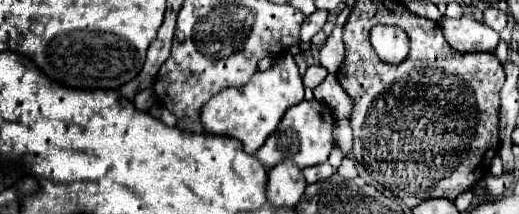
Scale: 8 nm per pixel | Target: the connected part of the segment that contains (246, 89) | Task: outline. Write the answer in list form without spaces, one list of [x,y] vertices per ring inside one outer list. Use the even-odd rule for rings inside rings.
[[[290,52],[278,54],[272,60],[272,66],[264,72],[256,72],[246,86],[240,88],[226,88],[218,92],[206,106],[202,106],[200,120],[210,134],[224,134],[238,138],[248,154],[254,154],[270,136],[270,132],[276,130],[280,124],[284,112],[304,100],[304,84],[298,74],[298,66]]]

